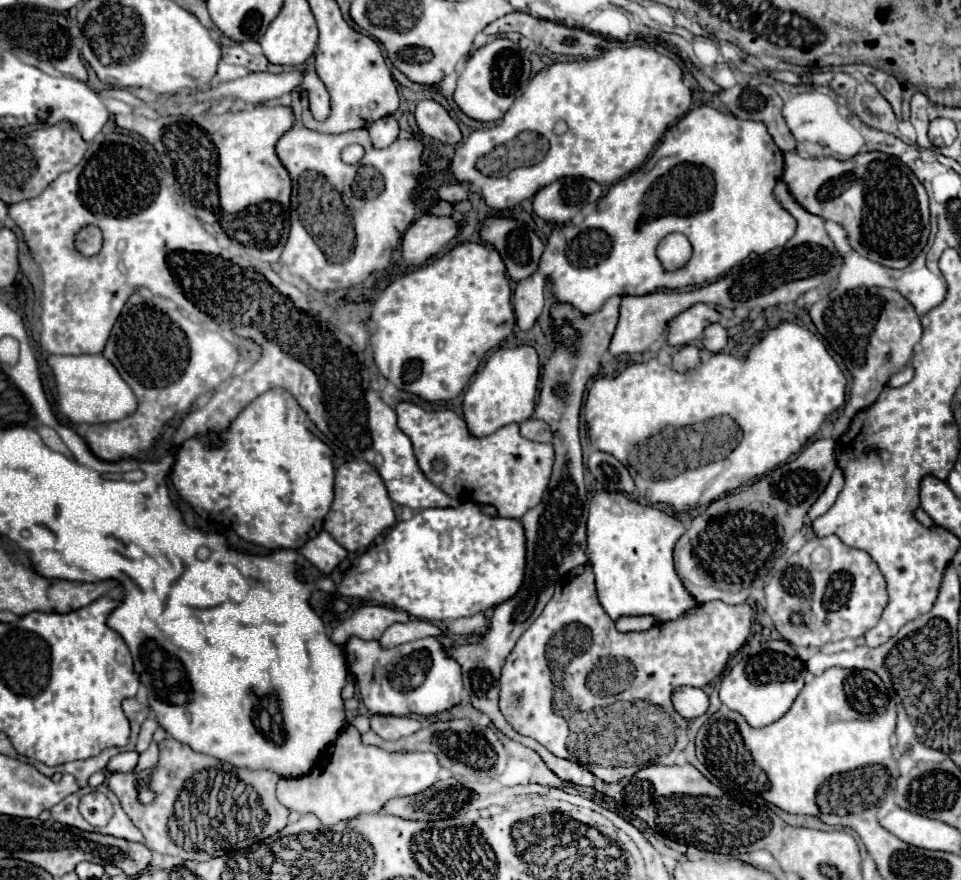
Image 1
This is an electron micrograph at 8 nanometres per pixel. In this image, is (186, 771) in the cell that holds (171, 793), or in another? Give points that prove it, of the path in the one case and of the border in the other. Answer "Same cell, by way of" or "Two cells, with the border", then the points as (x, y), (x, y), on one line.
Same cell, by way of (174, 780)

